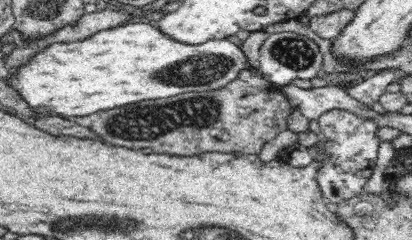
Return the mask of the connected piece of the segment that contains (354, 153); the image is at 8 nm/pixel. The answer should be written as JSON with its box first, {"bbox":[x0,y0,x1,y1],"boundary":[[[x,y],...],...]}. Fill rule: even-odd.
{"bbox":[310,109,380,206],"boundary":[[[344,109],[325,112],[317,121],[320,127],[318,134],[322,134],[324,140],[319,140],[312,146],[310,155],[312,161],[318,163],[316,174],[321,193],[328,198],[329,204],[334,206],[363,193],[362,188],[374,172],[378,160],[376,156],[380,142],[377,135],[379,127],[375,120]],[[316,151],[321,152],[322,157],[317,157]]]}

